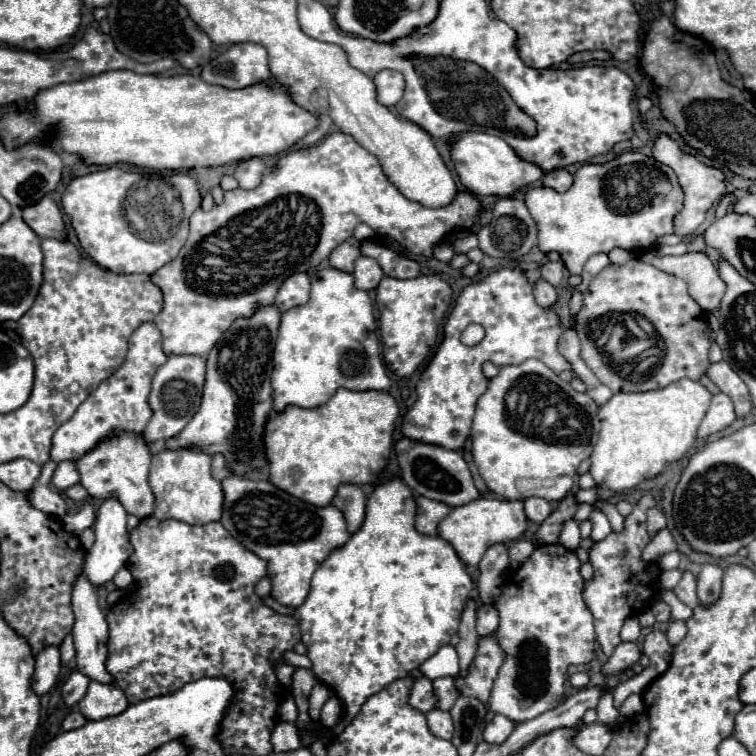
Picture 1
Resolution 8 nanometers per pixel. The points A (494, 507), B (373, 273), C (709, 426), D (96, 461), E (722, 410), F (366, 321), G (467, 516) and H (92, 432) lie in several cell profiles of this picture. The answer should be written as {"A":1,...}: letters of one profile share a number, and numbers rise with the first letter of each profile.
{"A":1,"B":2,"C":3,"D":4,"E":3,"F":5,"G":1,"H":6}

